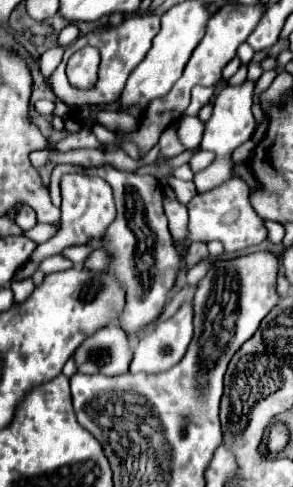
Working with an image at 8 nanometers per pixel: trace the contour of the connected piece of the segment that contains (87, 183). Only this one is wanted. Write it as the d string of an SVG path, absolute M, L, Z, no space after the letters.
M65 175L61 181L61 229L53 239L39 245L33 251L31 261L41 263L49 255L61 253L65 247L73 245L87 245L91 239L103 239L107 227L111 225L116 217L116 207L113 198L113 191L105 181L99 177L83 177L83 175Z

